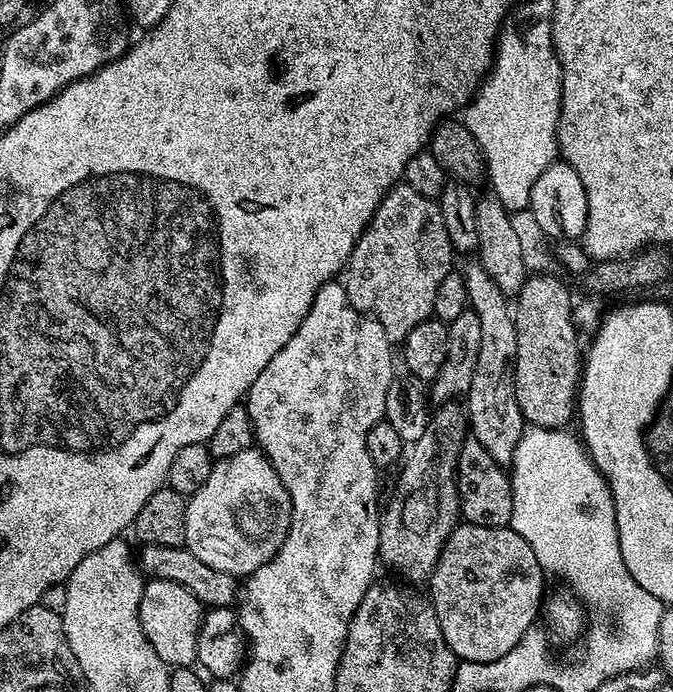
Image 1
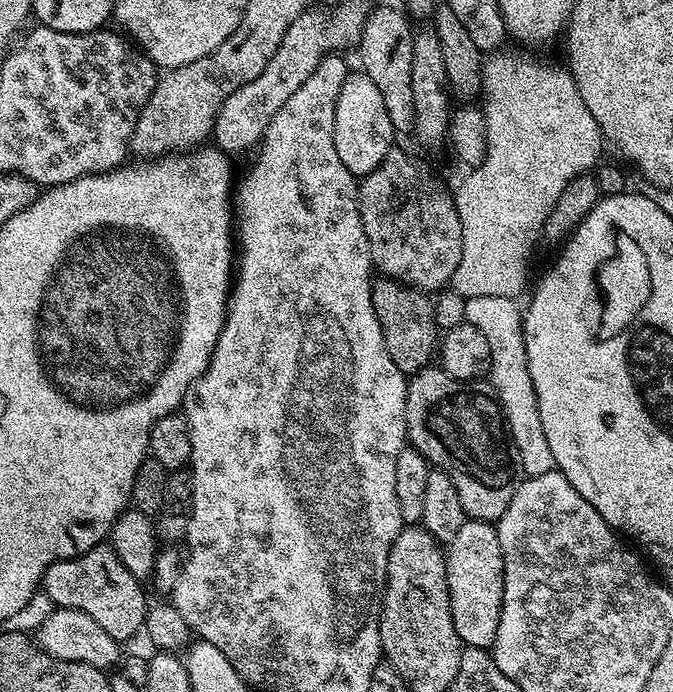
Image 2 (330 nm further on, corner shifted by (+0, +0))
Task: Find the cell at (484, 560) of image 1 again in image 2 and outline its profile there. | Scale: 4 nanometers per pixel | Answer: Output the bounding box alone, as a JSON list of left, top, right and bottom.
[444,519,504,649]

